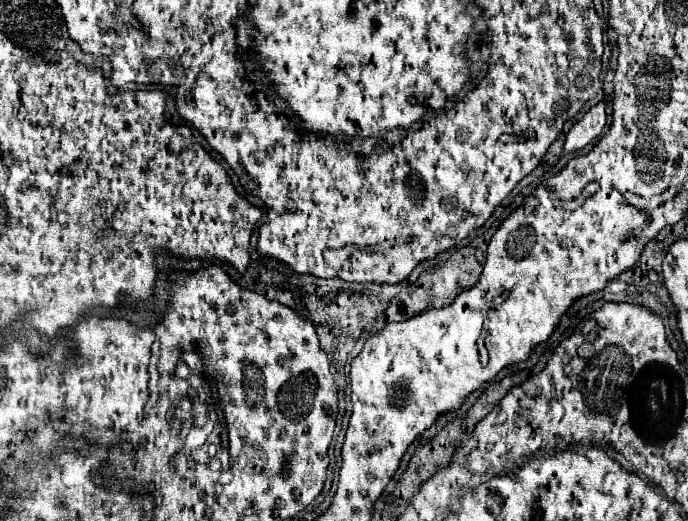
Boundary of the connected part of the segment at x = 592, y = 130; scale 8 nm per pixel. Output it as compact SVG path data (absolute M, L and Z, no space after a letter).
M603 102L595 104L579 122L571 126L565 138L565 150L575 152L585 148L591 140L595 140L605 128L605 106Z

